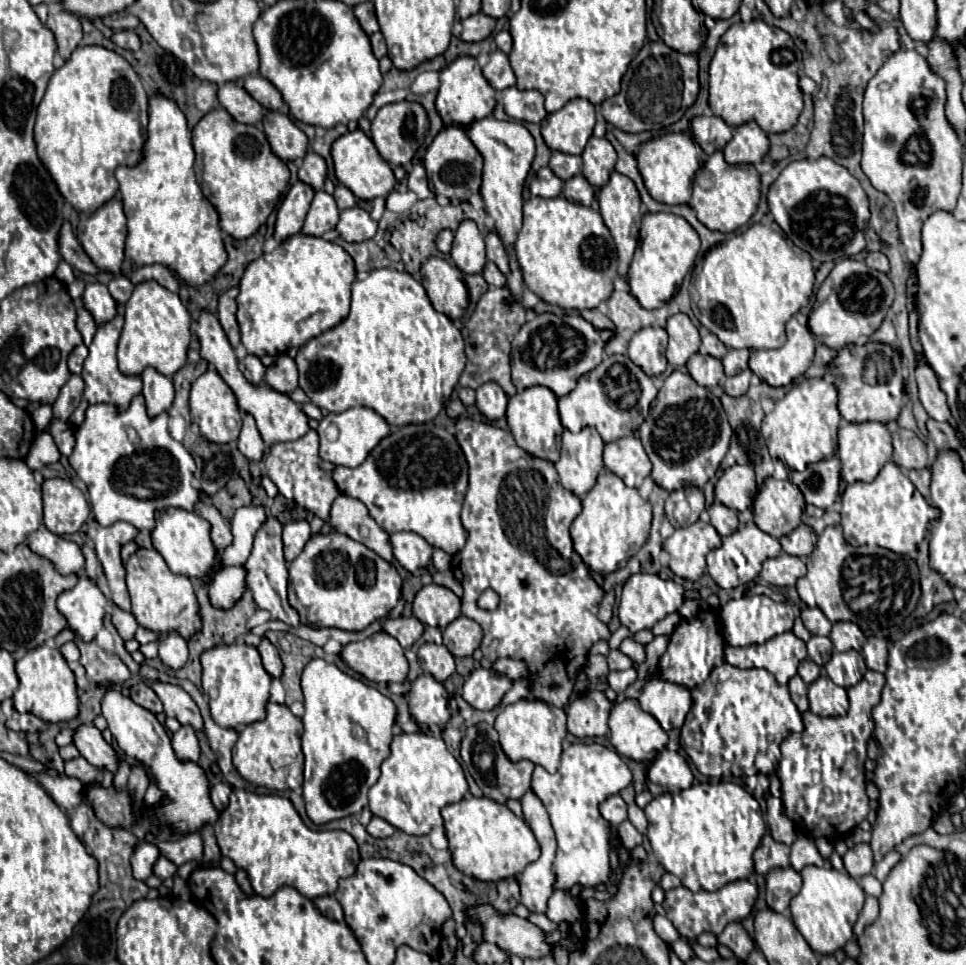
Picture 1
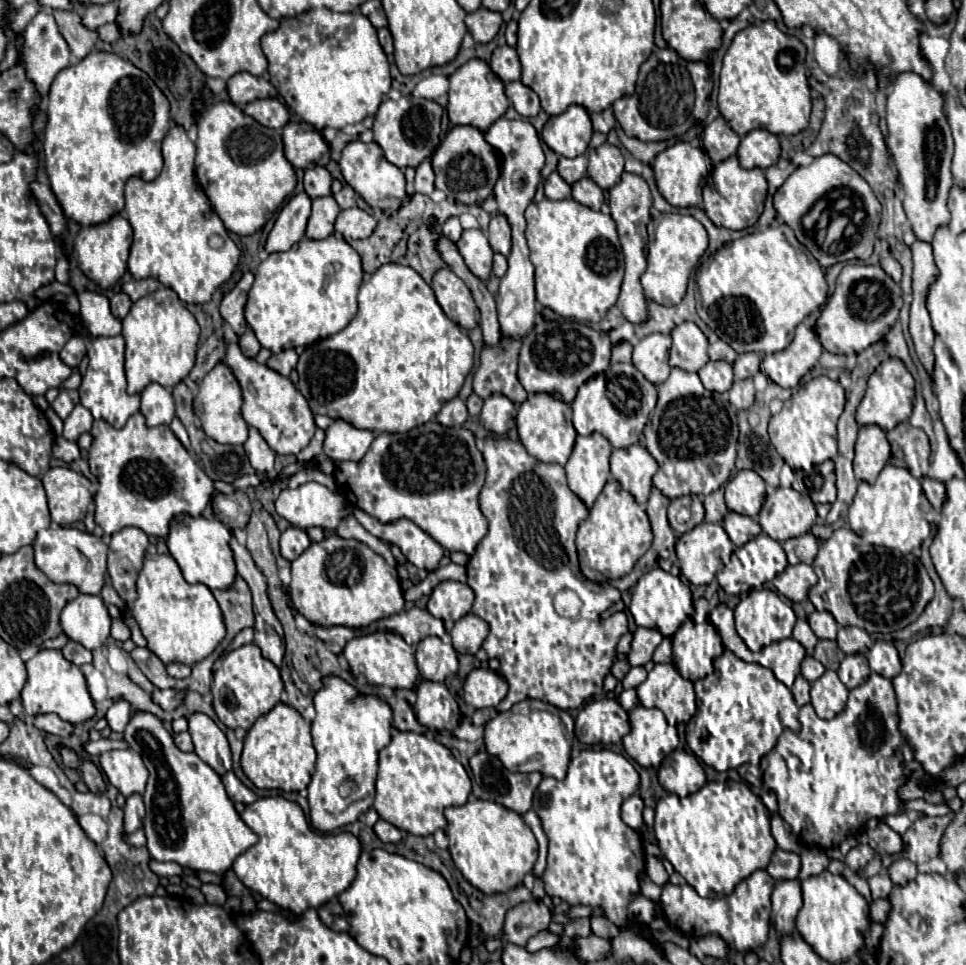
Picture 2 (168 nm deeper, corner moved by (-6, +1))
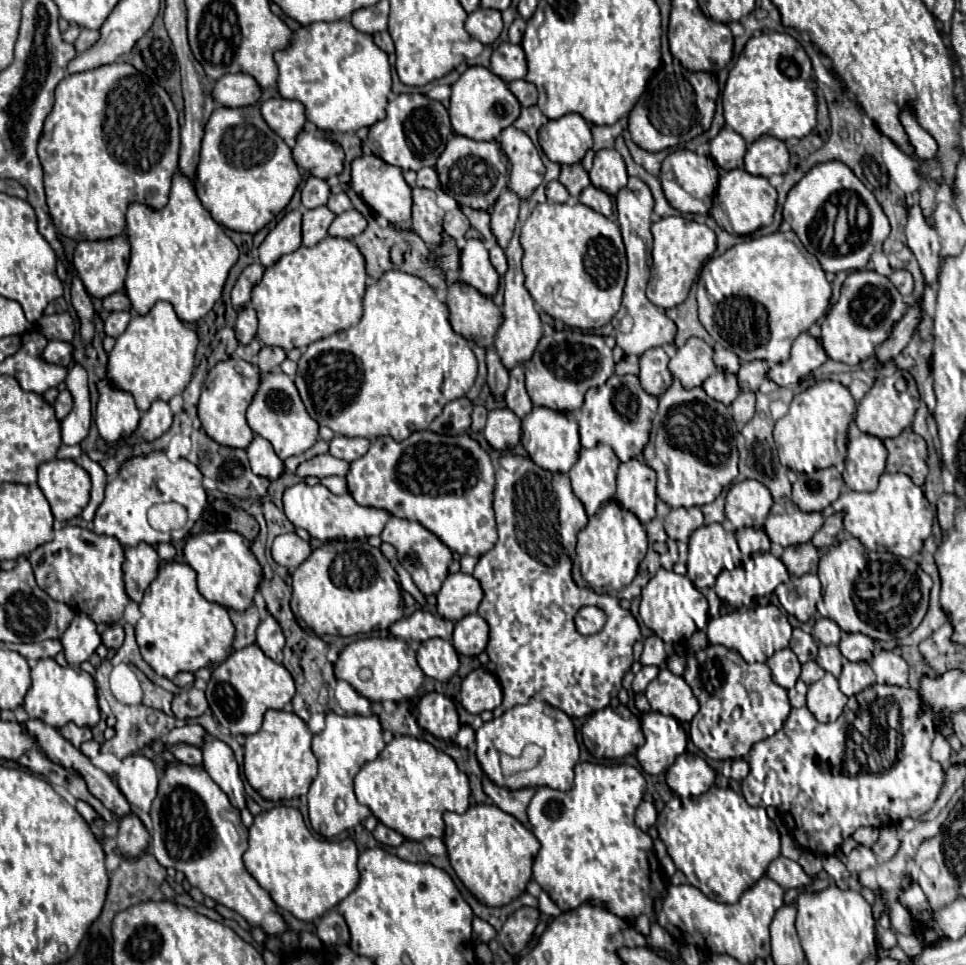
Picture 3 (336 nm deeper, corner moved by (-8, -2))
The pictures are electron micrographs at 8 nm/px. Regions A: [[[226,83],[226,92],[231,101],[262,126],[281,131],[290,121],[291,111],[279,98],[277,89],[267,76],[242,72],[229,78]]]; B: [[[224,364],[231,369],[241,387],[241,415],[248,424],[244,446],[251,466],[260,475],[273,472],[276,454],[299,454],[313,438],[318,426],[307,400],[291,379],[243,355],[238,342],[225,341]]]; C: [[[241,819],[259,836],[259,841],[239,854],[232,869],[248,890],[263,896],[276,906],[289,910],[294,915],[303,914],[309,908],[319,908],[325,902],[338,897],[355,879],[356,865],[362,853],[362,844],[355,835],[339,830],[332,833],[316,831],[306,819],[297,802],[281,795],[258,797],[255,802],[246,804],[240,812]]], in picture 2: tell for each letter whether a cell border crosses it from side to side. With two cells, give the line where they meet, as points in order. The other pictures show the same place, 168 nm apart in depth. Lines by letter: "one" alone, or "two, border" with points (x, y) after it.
A: two, border (278, 97), (253, 99), (243, 107)
B: two, border (248, 427), (254, 427), (276, 453)
C: one

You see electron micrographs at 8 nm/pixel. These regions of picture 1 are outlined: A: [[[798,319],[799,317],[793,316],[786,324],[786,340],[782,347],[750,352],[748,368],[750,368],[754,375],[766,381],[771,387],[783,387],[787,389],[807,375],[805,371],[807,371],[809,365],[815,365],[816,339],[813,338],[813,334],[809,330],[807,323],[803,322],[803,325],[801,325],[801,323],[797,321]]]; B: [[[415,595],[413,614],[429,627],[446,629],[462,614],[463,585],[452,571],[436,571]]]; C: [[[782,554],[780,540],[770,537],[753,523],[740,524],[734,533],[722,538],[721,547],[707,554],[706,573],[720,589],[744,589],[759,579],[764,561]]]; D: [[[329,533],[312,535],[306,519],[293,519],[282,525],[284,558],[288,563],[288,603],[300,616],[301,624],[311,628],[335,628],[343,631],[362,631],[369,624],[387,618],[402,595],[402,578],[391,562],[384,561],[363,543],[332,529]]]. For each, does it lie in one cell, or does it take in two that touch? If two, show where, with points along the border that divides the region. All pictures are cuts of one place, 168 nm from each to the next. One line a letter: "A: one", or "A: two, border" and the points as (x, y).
A: one
B: two, border (430, 581), (446, 586), (460, 599)
C: one
D: two, border (312, 535), (301, 550), (288, 564)

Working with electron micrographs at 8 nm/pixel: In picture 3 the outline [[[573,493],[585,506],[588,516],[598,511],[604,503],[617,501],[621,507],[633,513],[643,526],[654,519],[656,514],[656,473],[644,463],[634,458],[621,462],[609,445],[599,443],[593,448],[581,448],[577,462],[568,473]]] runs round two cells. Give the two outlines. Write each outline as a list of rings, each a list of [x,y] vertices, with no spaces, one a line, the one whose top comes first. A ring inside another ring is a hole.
[[[605,443],[580,449],[568,477],[573,493],[585,506],[588,516],[593,516],[604,503],[614,500],[620,463],[613,449]]]
[[[634,458],[620,463],[614,500],[633,513],[643,526],[654,519],[658,500],[656,473],[643,459]]]

